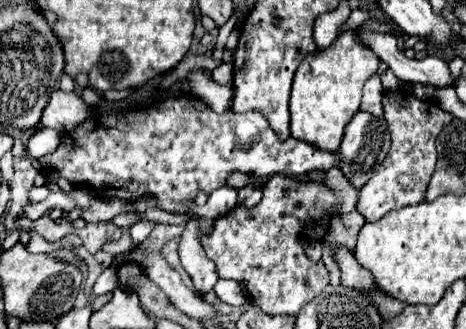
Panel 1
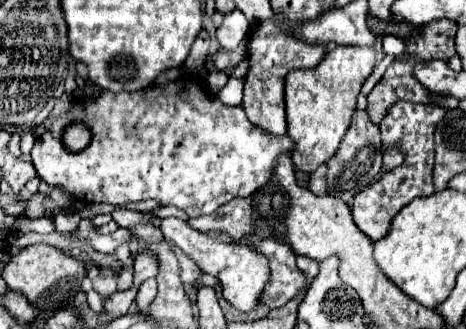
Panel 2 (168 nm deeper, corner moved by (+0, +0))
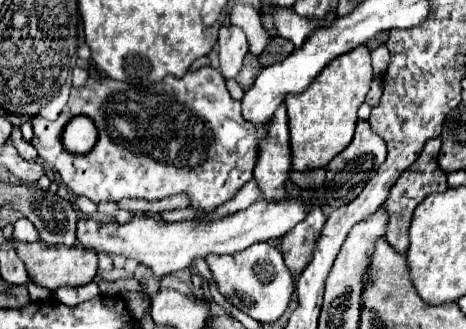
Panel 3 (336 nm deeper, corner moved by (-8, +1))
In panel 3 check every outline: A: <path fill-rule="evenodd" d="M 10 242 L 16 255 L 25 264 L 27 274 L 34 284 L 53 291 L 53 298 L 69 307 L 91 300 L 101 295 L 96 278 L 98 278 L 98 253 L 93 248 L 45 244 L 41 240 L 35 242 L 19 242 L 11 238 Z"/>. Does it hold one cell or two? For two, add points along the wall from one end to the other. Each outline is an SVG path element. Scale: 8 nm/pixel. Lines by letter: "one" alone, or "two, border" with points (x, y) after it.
A: two, border (95, 280), (93, 279), (83, 285), (61, 285), (53, 291)

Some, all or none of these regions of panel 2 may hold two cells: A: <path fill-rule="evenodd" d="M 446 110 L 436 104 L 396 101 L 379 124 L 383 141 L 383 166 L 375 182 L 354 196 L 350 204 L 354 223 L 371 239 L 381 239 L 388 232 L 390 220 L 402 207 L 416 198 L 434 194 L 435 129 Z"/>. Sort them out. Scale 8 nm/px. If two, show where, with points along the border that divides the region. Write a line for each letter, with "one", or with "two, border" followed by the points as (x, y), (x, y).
A: two, border (384, 147), (396, 148), (402, 154), (403, 159), (389, 170), (381, 172)

